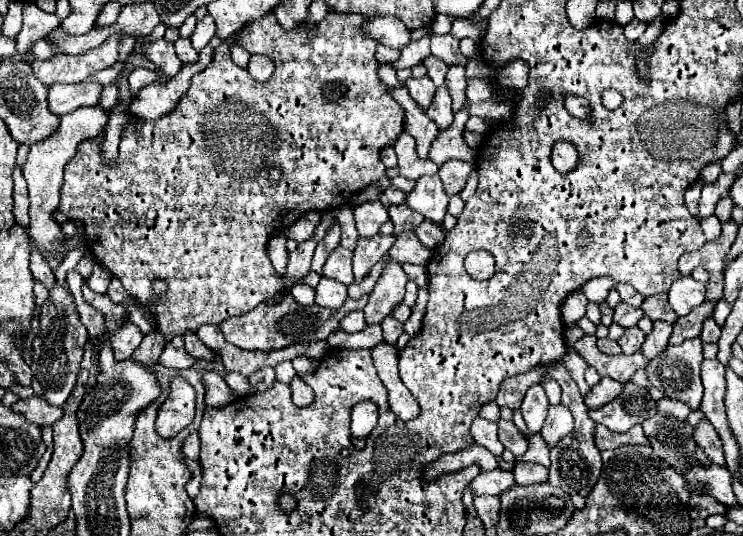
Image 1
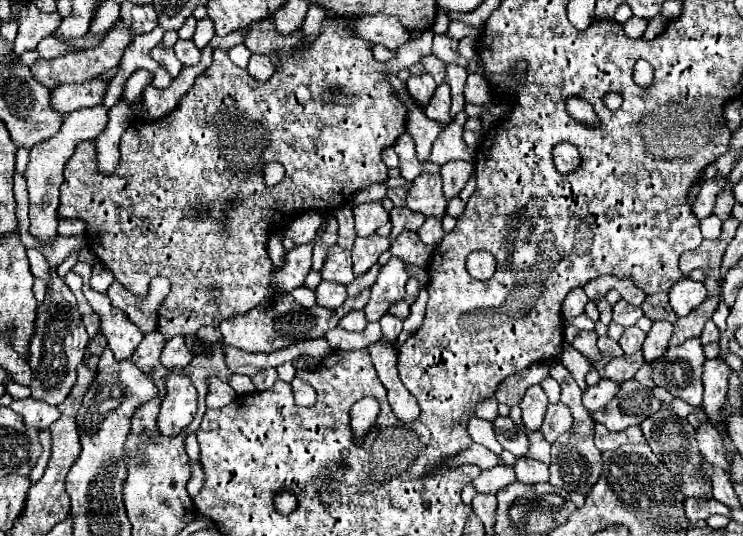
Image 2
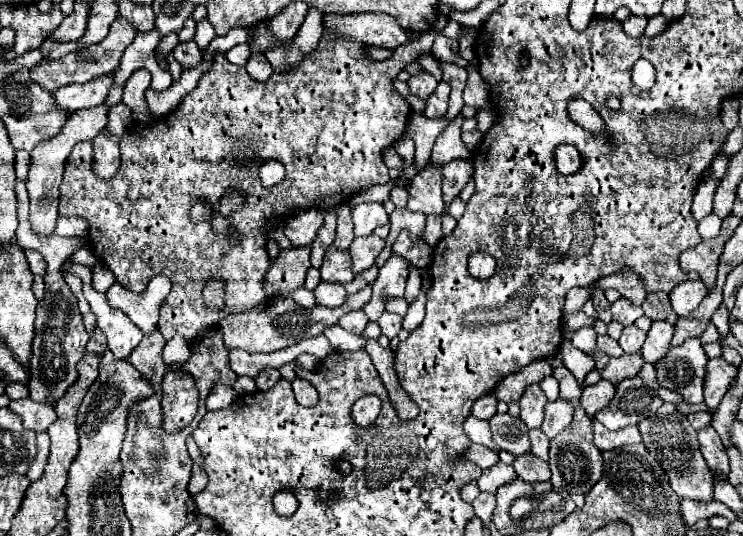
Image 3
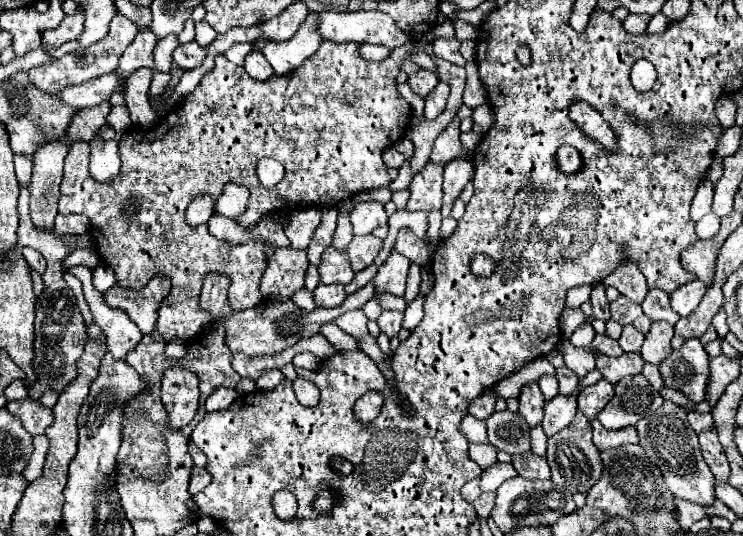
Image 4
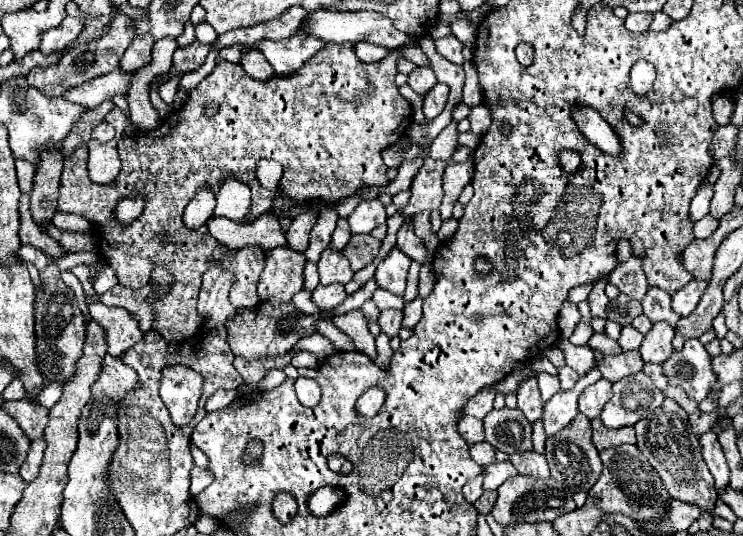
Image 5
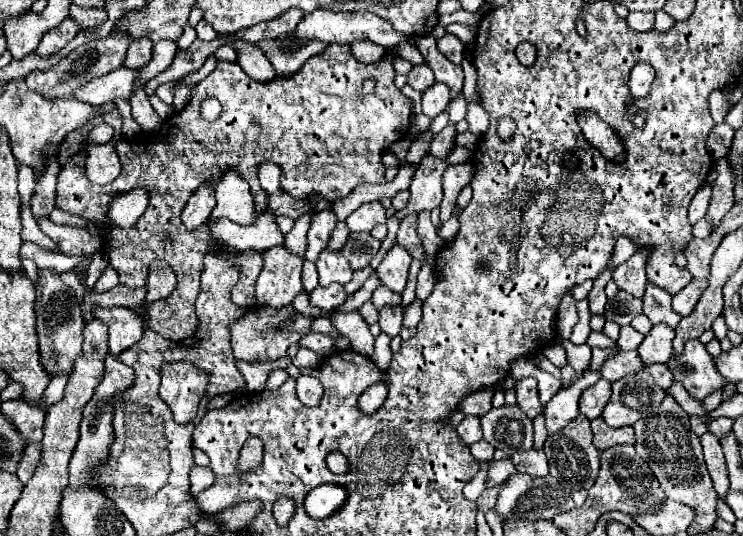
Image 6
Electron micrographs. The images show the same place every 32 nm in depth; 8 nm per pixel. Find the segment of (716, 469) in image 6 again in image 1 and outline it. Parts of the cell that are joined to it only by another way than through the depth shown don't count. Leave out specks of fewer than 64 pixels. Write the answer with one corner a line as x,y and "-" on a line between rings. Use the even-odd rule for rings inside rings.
704,418
696,430
694,430
694,440
696,444
704,450
704,454
714,462
724,466
724,448
720,444
720,436
718,432
712,428
712,424
708,424
708,420

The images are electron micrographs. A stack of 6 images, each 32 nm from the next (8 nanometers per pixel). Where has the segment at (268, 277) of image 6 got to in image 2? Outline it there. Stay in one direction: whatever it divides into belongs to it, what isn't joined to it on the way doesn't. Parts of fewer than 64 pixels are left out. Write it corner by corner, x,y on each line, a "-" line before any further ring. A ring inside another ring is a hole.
312,242
296,246
284,254
284,264
272,270
272,292
292,292
304,284
312,266

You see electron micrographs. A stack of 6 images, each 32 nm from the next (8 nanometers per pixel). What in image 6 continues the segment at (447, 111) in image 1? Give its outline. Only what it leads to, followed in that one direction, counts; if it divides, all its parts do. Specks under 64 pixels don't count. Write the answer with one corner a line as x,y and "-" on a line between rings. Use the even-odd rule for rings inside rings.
432,84
430,88
426,88
426,92
422,92
422,108
424,114
430,118
436,118
438,114
442,114
450,104
450,88
446,84

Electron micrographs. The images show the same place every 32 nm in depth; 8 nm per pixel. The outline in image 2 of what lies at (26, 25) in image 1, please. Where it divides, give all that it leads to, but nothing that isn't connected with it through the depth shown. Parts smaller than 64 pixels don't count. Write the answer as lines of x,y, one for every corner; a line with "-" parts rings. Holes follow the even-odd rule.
32,4
22,6
18,14
18,36
14,42
14,54
22,56
24,52
34,50
42,38
56,32
56,28
60,26
60,20
62,16
58,12
46,14

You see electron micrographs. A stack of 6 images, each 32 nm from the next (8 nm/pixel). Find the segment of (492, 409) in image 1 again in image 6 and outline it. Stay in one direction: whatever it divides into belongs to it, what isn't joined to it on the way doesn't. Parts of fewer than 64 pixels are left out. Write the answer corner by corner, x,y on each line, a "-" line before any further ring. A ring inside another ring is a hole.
482,388
474,394
468,394
460,402
460,412
462,414
474,414
474,416
486,414
492,408
492,394
494,394
494,388

